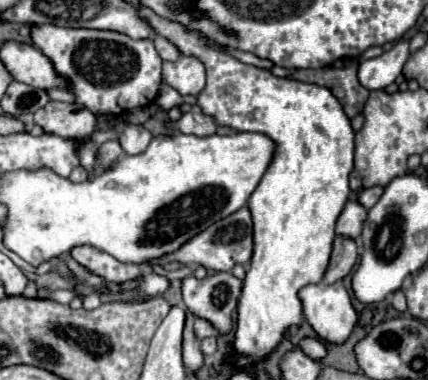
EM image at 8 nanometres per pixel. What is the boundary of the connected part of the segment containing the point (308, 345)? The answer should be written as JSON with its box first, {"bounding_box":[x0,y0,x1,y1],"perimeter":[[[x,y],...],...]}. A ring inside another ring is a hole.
{"bounding_box":[300,339,326,361],"perimeter":[[[304,339],[300,343],[300,349],[314,361],[320,361],[326,355],[326,347],[324,347],[324,343],[320,339]]]}

